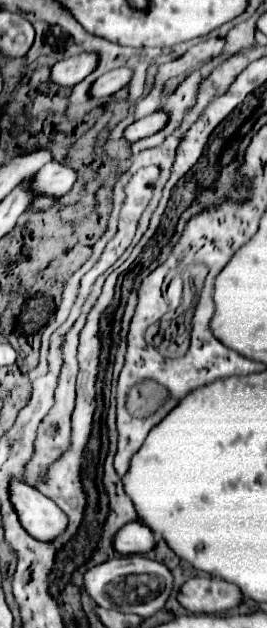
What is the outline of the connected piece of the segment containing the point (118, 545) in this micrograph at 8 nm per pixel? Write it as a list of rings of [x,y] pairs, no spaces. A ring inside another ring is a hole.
[[[129,522],[113,538],[113,548],[119,554],[143,554],[153,546],[155,546],[153,532],[143,522]]]

